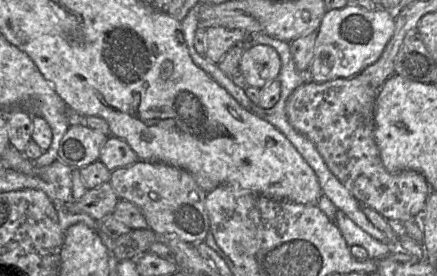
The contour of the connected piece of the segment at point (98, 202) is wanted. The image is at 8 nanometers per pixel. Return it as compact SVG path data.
M110 182L87 190L77 201L65 203L70 213L85 213L99 221L113 213L119 197Z

